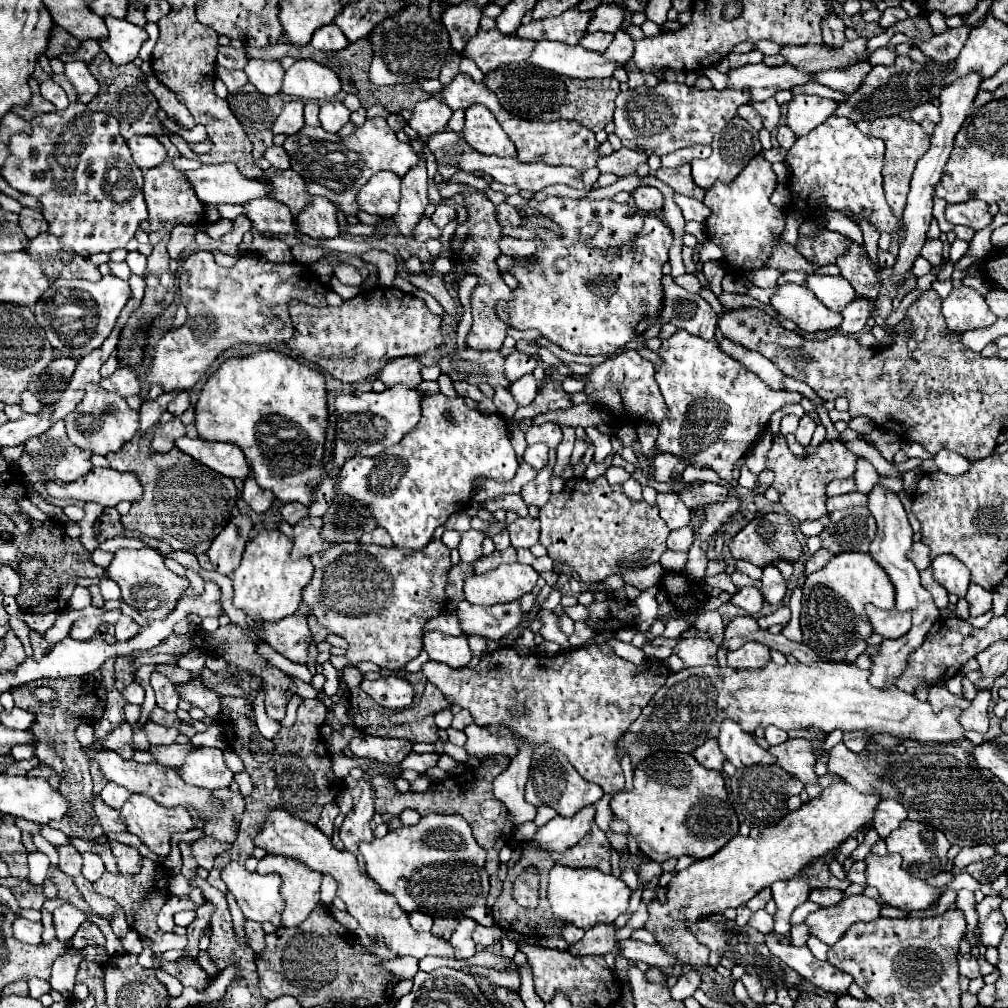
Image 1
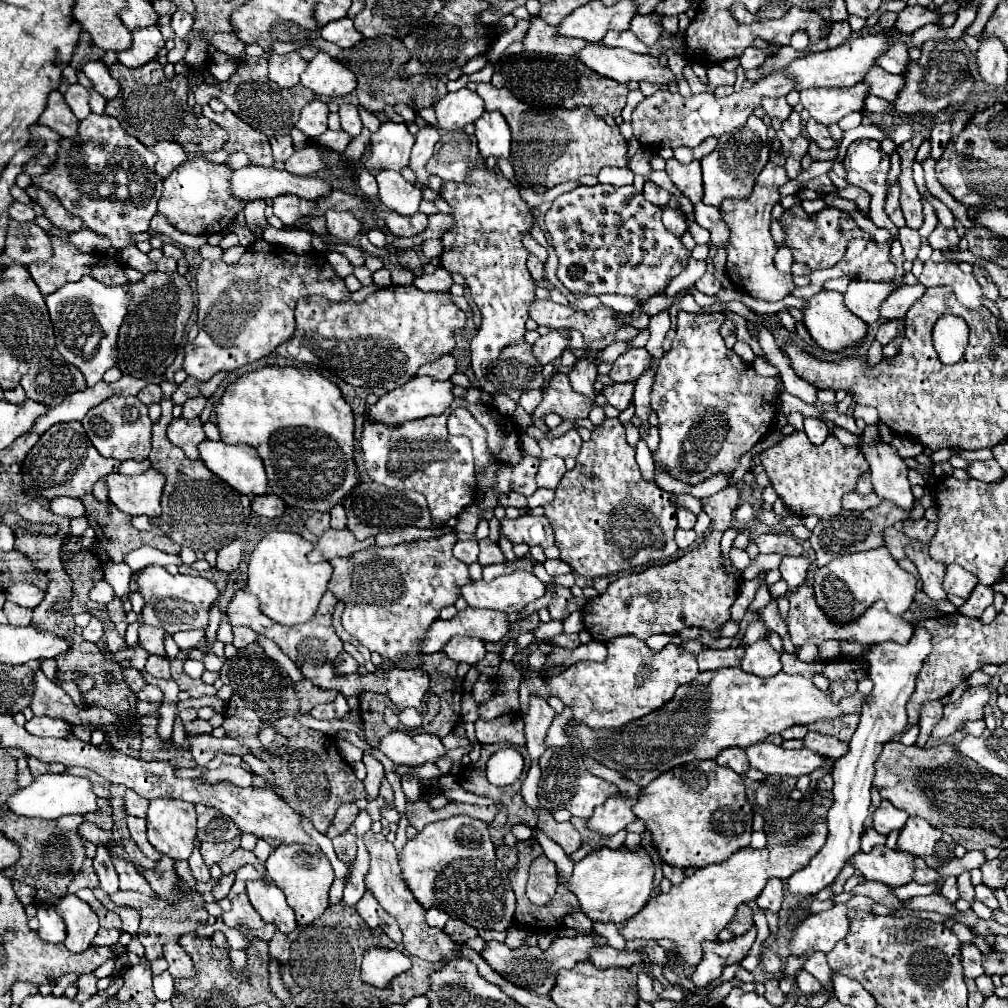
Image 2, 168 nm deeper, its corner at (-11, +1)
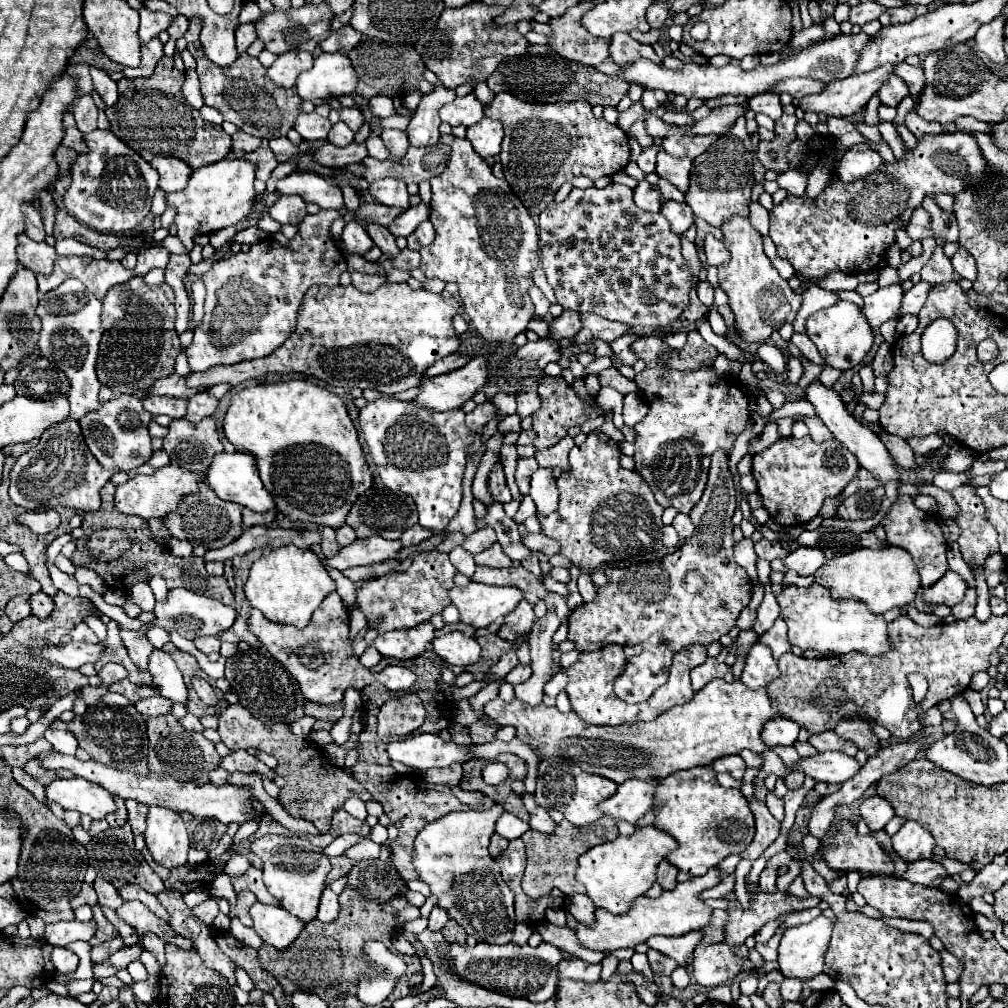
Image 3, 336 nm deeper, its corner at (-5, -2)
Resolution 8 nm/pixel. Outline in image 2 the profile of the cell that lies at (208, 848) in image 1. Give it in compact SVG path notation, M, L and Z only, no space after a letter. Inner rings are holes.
M239 848L239 850L235 850L231 856L227 856L227 858L223 858L223 860L219 862L219 866L221 866L223 874L237 872L237 870L239 870L241 866L245 866L245 864L251 864L253 868L257 868L257 870L259 870L259 874L261 874L261 880L269 882L267 872L265 872L265 866L261 864L261 860L259 860L259 858L257 858L253 852L247 852L247 850Z

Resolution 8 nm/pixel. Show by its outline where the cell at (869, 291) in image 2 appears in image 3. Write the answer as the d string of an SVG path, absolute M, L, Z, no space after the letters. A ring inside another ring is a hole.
M901 285L879 287L875 293L871 293L863 299L863 307L859 307L859 309L871 327L879 327L887 319L891 319L891 315L895 315L901 299L903 299Z

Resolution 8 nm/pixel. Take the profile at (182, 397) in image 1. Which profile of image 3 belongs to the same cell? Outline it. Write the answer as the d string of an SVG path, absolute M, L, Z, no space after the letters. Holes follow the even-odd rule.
M199 391L197 395L193 395L187 401L187 413L185 419L191 423L199 423L203 417L213 415L213 411L217 409L217 399L211 397L207 391Z

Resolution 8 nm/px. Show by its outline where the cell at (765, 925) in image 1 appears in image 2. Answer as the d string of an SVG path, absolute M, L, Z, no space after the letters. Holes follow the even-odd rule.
M753 926L747 934L737 936L737 938L733 938L733 940L729 940L729 942L707 940L707 942L703 944L701 964L697 964L697 968L695 968L693 976L691 976L695 988L703 988L703 986L707 986L711 980L721 978L725 966L741 962L741 960L747 956L751 944L755 942L755 936L757 936L757 928Z

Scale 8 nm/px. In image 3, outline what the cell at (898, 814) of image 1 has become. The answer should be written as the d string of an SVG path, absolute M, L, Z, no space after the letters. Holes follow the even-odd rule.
M875 795L875 797L869 797L863 801L861 817L871 831L879 831L895 817L895 813L893 813L891 803L887 803L883 797Z

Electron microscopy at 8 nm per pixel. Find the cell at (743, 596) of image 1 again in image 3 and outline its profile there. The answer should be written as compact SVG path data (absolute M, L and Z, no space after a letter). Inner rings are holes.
M781 617L773 623L773 627L767 633L763 633L759 637L759 641L773 651L775 659L779 659L783 653L791 651L791 643L787 641L787 625L785 625L785 621Z

